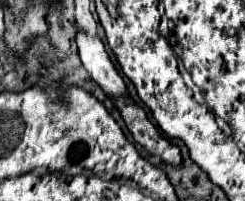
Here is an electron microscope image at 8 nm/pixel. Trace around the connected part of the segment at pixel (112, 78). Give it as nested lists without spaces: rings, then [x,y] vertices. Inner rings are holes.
[[[78,29],[76,43],[78,43],[78,51],[80,51],[84,69],[102,87],[102,91],[108,97],[128,97],[128,89],[126,89],[120,73],[112,65],[102,41],[98,37],[96,39],[88,37],[82,33],[82,29]]]

